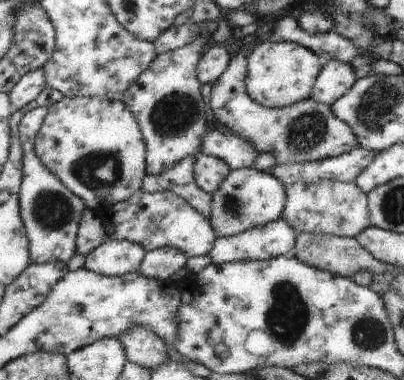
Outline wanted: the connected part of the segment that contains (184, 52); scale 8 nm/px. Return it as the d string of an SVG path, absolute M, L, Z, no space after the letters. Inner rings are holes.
M217 21L201 23L201 33L191 43L156 55L151 64L139 73L121 93L121 103L129 109L137 123L145 147L145 174L161 175L167 167L187 155L200 154L201 137L210 120L206 103L200 97L200 84L195 77L201 48L217 29Z

